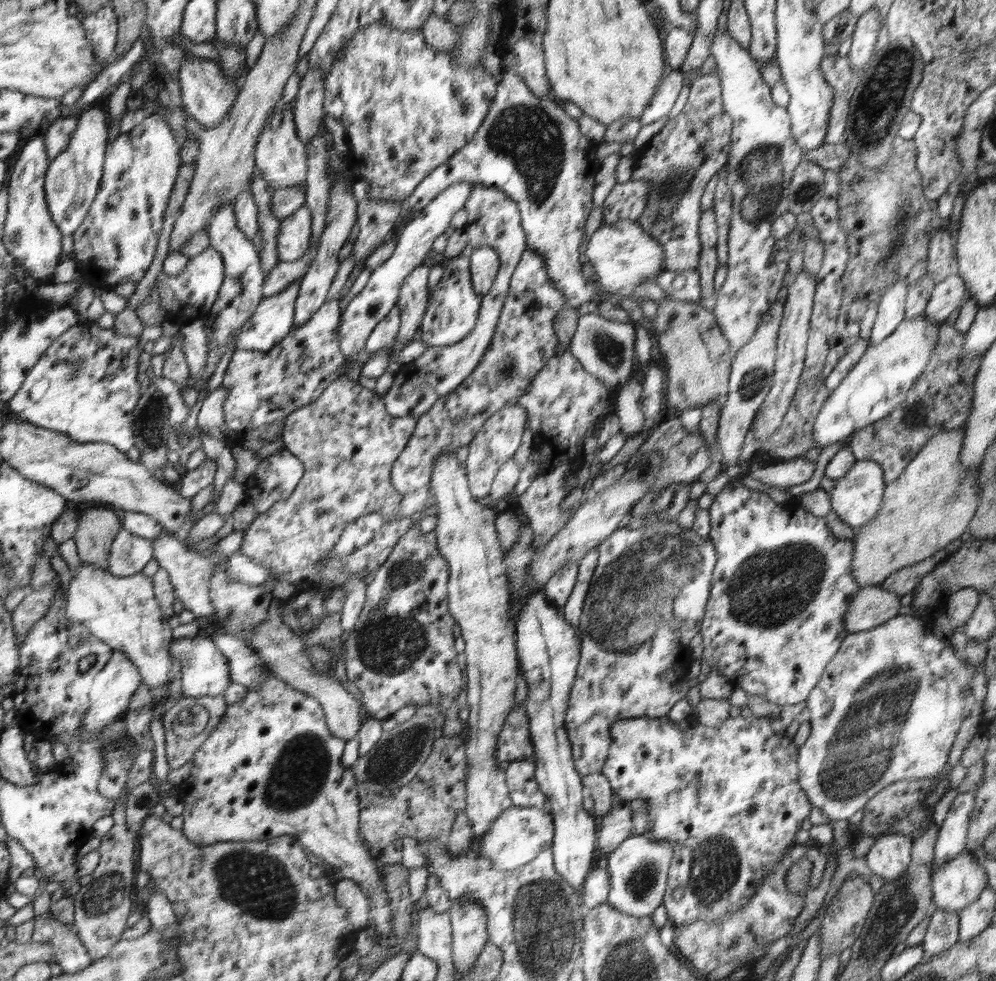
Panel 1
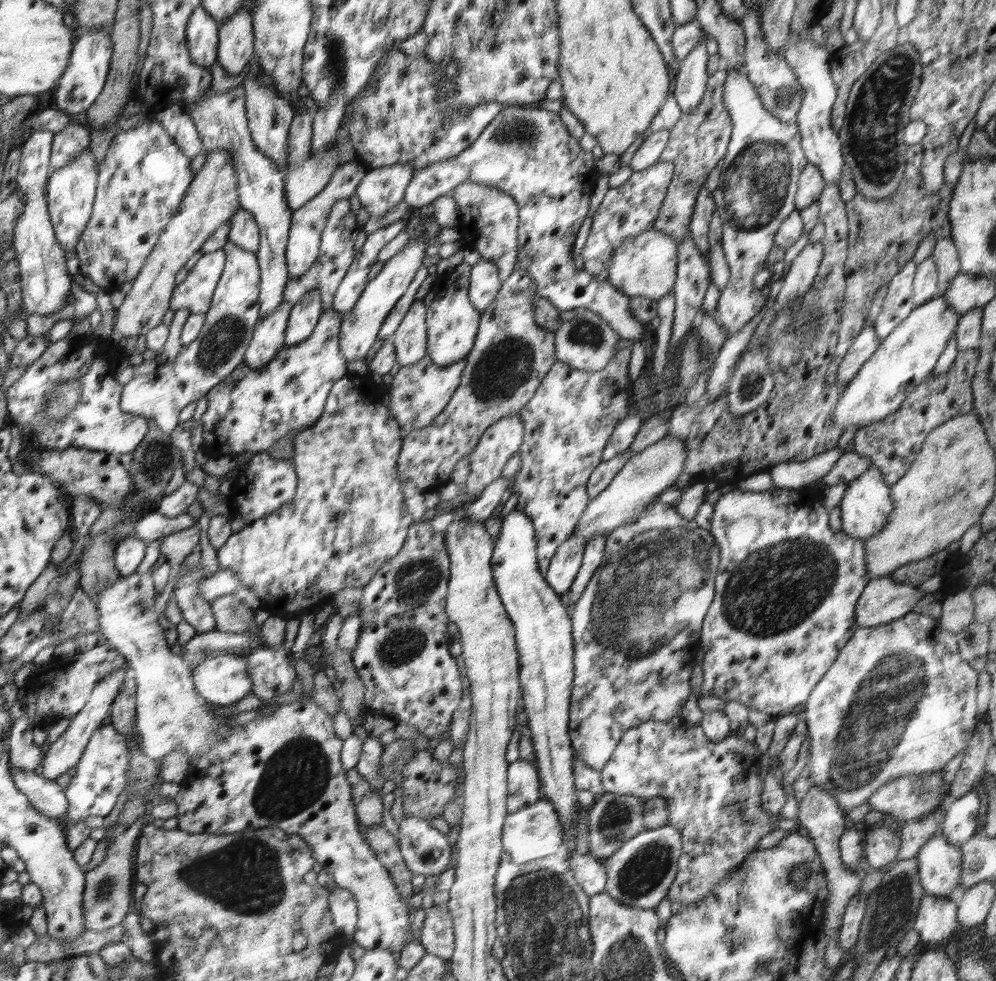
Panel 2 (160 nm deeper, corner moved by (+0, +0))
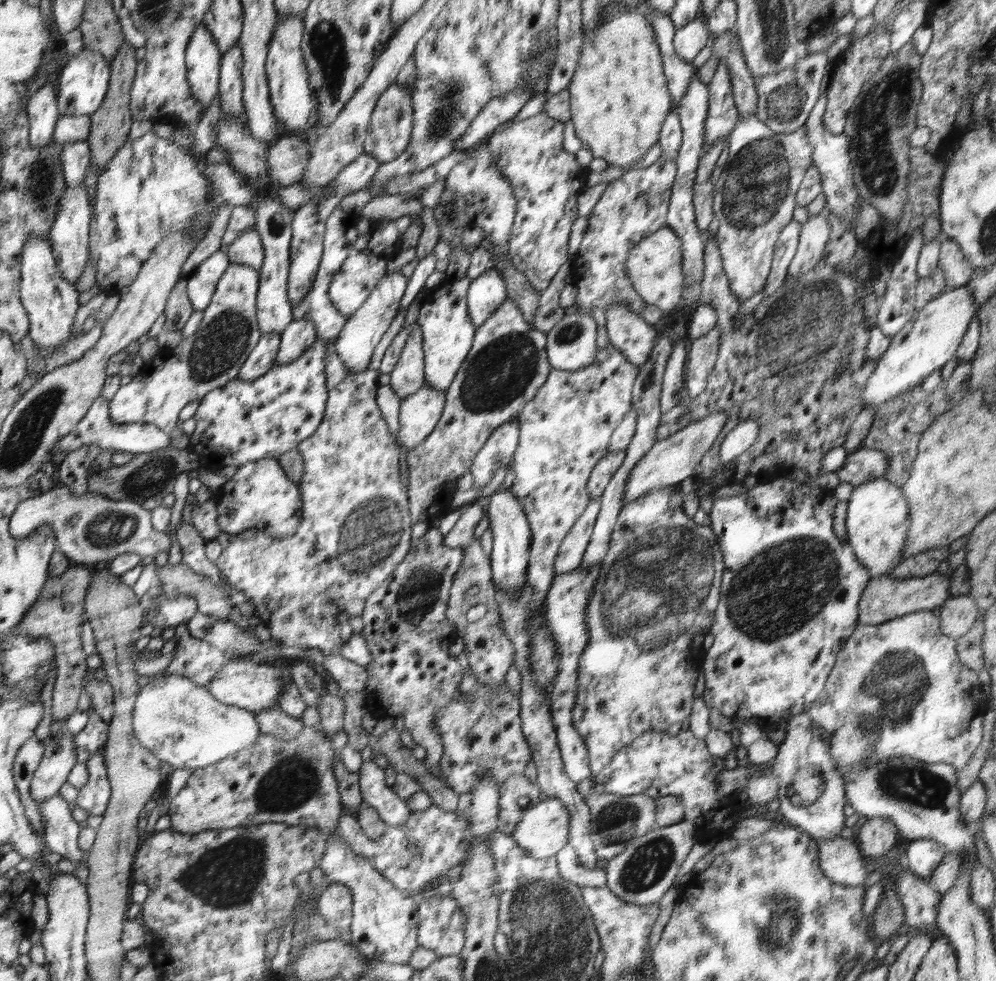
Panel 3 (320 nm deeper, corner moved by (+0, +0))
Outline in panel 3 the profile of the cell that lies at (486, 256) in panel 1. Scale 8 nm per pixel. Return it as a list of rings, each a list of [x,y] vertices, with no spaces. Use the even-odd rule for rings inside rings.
[[[488,268],[470,283],[467,292],[467,309],[473,325],[482,326],[506,299],[504,279],[497,270]]]

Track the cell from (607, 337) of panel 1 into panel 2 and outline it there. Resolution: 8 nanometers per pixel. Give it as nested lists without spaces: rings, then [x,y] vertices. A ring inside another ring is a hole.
[[[588,310],[582,311],[581,315],[575,319],[562,321],[553,333],[555,334],[556,360],[567,364],[570,368],[585,371],[602,370],[608,365],[618,352],[614,349],[616,343],[622,339],[599,314]]]

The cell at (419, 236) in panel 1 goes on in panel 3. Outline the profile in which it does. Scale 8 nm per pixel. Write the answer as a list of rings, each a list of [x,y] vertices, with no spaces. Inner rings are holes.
[[[401,270],[392,274],[387,274],[378,281],[376,288],[370,293],[368,300],[342,327],[335,342],[337,355],[347,366],[351,374],[360,374],[369,369],[370,361],[373,358],[374,349],[380,344],[381,338],[389,330],[394,317],[397,316],[401,306],[402,297],[408,288],[408,281],[402,275]]]

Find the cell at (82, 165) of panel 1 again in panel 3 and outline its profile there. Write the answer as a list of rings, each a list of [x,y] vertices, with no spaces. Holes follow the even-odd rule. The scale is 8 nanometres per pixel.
[[[77,185],[74,189],[67,188],[61,198],[61,206],[57,212],[57,218],[53,228],[49,232],[49,240],[53,246],[54,255],[57,256],[58,269],[62,277],[69,282],[77,283],[82,272],[89,263],[89,233],[92,229],[93,211],[88,200],[86,185]]]

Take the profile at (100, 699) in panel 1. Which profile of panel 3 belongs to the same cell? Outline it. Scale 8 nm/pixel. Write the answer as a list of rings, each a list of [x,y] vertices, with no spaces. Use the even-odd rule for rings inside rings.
[[[64,732],[62,739],[51,740],[45,751],[38,768],[34,771],[29,796],[40,804],[51,796],[58,794],[60,786],[66,782],[66,776],[73,770],[77,762],[77,743],[74,734]]]

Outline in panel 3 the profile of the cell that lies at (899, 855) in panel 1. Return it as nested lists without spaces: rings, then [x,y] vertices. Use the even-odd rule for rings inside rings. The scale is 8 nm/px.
[[[867,817],[867,821],[856,834],[863,856],[880,857],[887,854],[901,841],[899,829],[886,817]]]

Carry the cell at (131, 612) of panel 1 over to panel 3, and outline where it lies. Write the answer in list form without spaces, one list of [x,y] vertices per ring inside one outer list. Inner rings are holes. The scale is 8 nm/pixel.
[[[180,674],[153,675],[155,679],[138,693],[133,713],[137,740],[174,768],[201,769],[252,746],[261,737],[255,713],[220,702],[207,686],[198,686]]]

